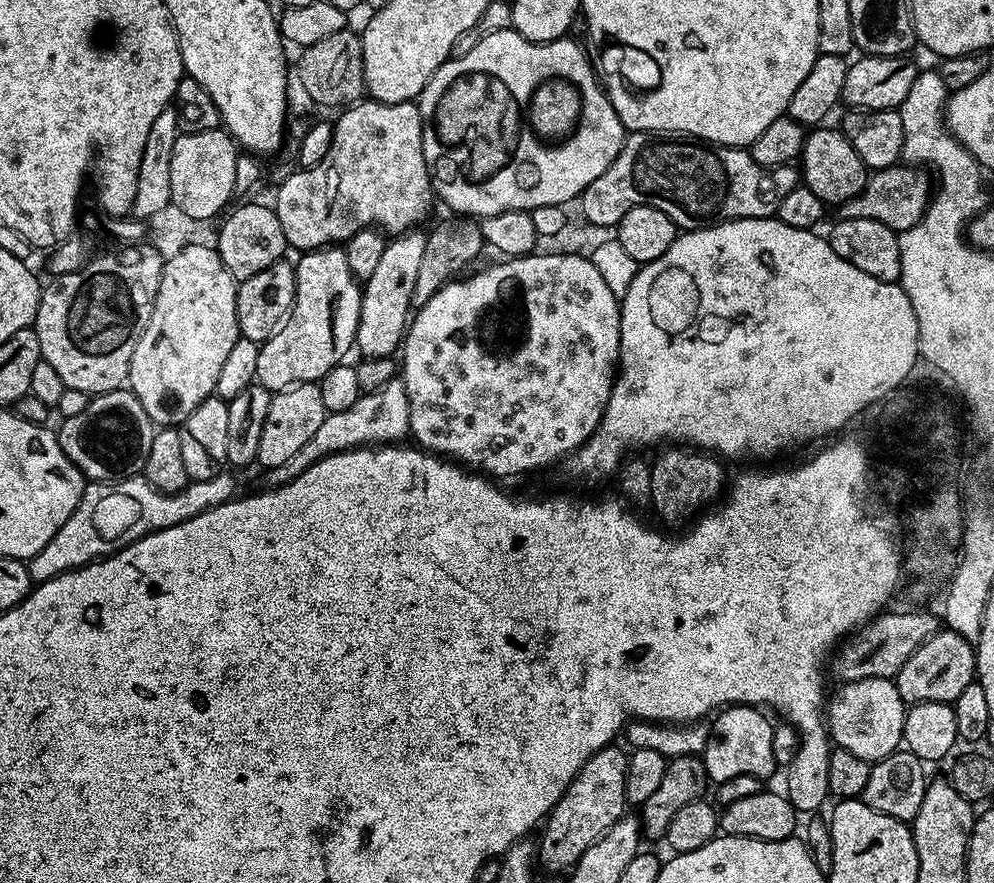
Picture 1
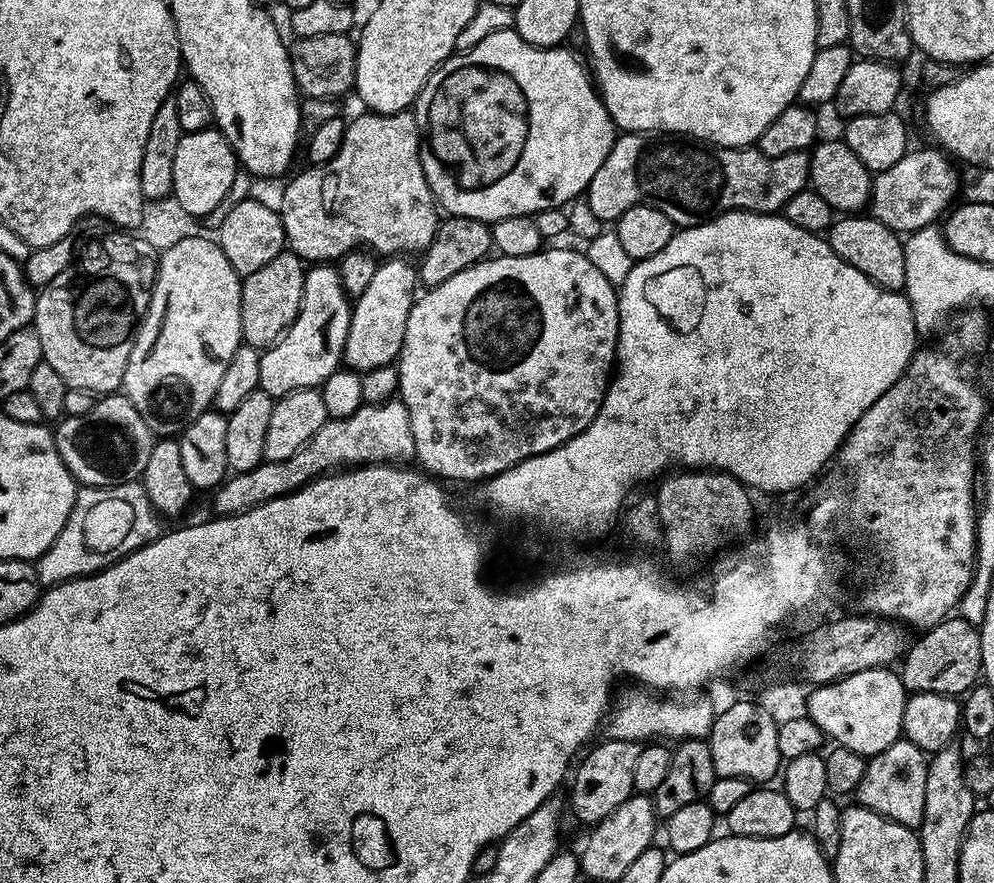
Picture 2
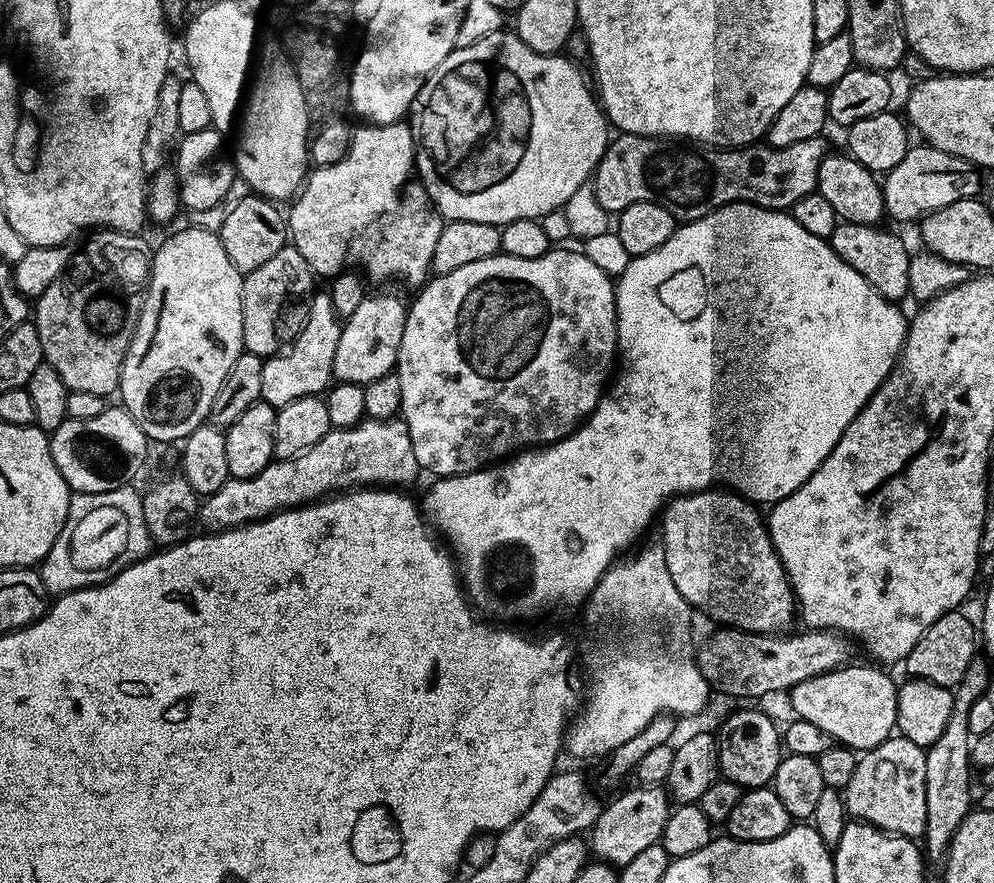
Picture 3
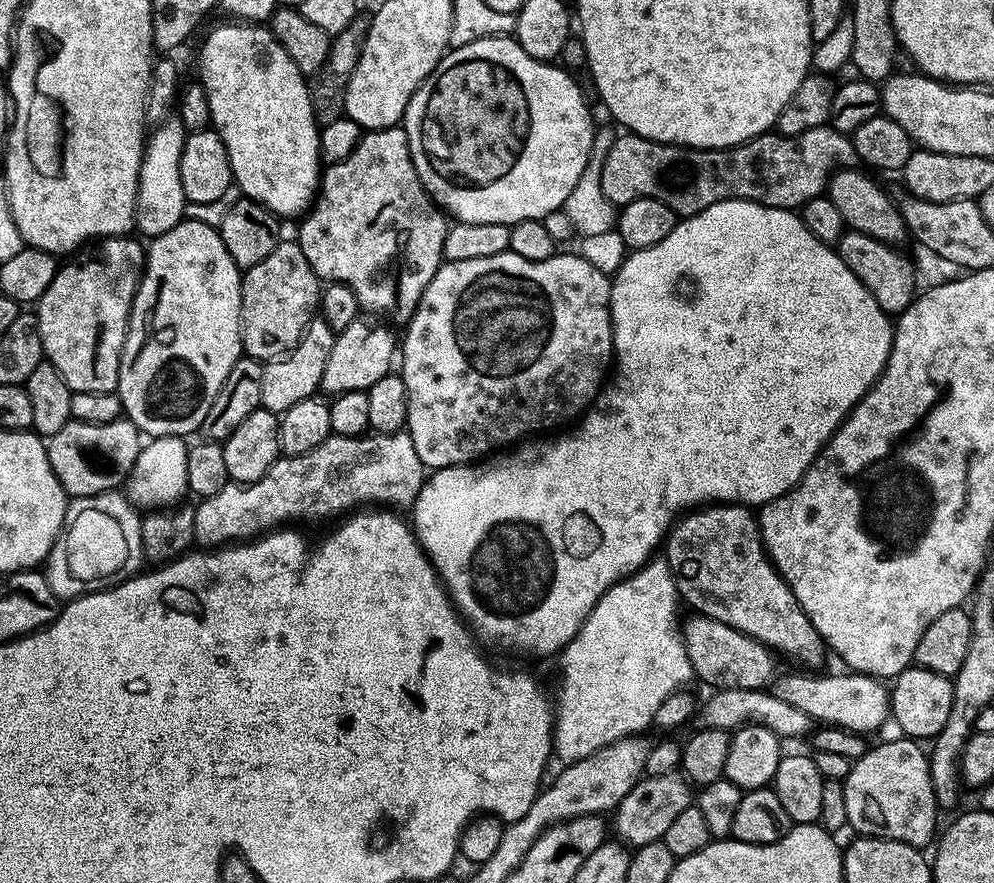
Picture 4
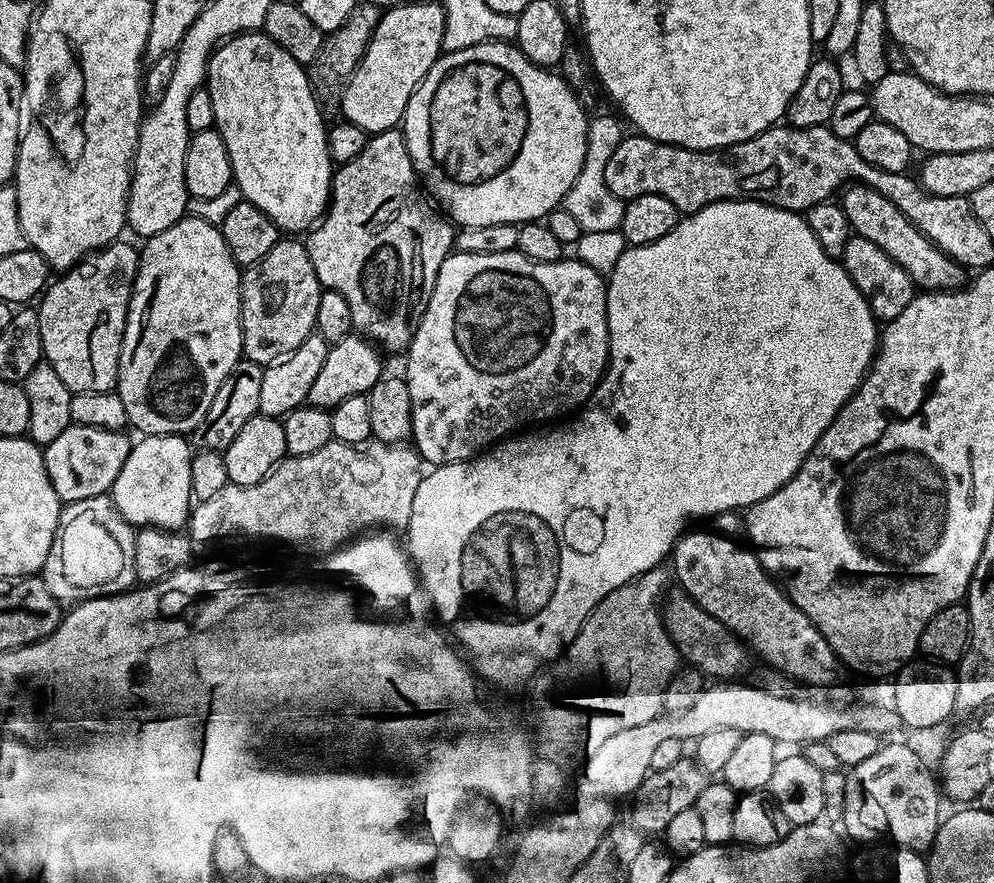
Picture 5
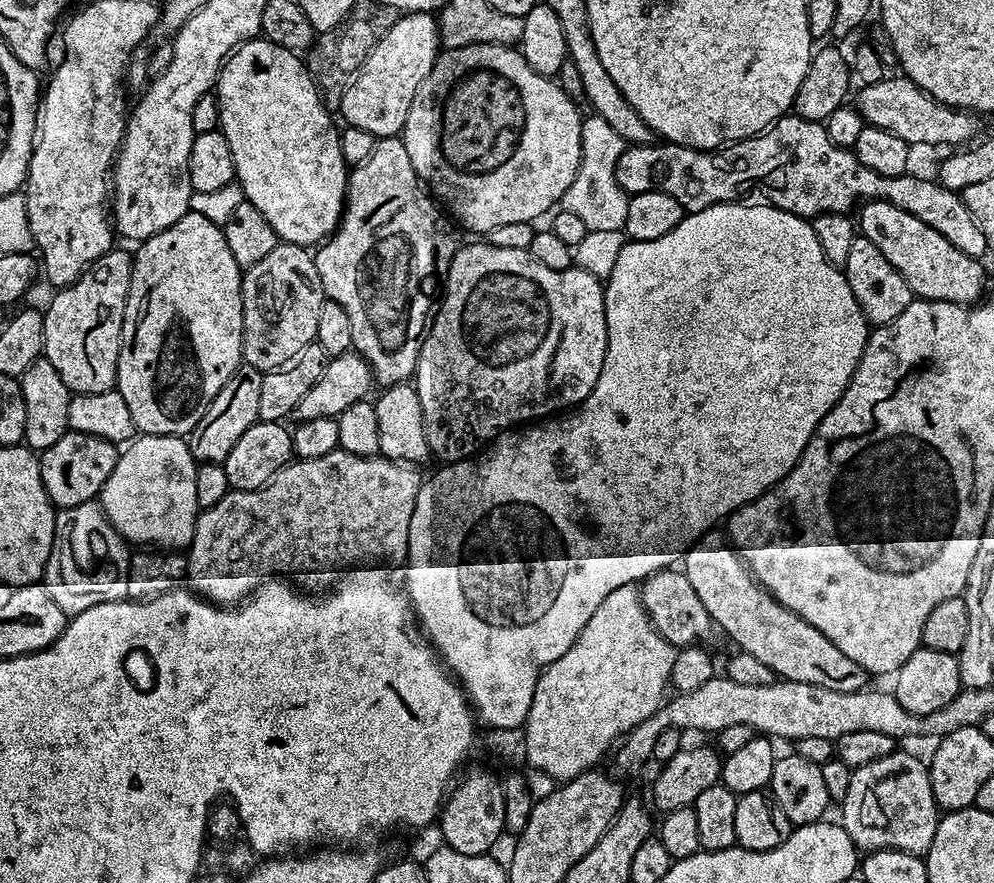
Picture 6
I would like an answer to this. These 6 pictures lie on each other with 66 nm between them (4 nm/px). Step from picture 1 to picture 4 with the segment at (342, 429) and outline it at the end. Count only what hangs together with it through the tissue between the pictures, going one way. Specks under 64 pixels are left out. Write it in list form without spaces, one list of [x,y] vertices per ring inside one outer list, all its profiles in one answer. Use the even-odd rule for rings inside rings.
[[[407,431],[391,434],[365,434],[362,436],[331,435],[314,450],[301,456],[281,455],[253,484],[230,482],[218,494],[203,497],[195,505],[195,543],[200,546],[228,546],[233,542],[247,542],[281,526],[291,525],[291,520],[324,520],[327,516],[343,517],[361,506],[387,506],[392,510],[411,509],[416,503],[426,479],[424,463],[414,450],[414,442]]]

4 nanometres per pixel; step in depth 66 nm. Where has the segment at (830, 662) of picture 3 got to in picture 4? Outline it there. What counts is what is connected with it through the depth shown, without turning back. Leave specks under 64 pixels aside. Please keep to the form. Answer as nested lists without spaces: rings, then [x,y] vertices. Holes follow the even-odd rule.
[[[692,614],[682,624],[684,645],[690,658],[692,675],[697,681],[709,684],[712,690],[733,688],[734,690],[764,690],[771,685],[777,675],[777,657],[772,649],[762,642],[734,630],[734,626],[726,626],[726,622],[718,622],[709,616]]]

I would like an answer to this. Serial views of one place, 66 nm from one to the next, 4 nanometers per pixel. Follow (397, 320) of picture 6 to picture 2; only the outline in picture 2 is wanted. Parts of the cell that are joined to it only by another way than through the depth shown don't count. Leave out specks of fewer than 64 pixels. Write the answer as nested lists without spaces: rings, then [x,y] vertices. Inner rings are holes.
[[[365,111],[363,115],[347,121],[348,129],[336,157],[328,164],[305,167],[305,172],[298,173],[285,186],[284,197],[281,198],[280,204],[278,203],[280,221],[284,227],[284,239],[287,247],[305,262],[336,262],[348,252],[353,252],[358,246],[363,246],[365,249],[371,250],[384,258],[396,258],[401,254],[412,254],[408,252],[420,254],[430,246],[430,242],[436,233],[436,228],[440,225],[441,217],[439,215],[436,216],[436,212],[438,213],[436,198],[432,195],[430,186],[426,182],[426,174],[422,170],[422,162],[420,161],[420,128],[416,125],[415,115],[411,111],[395,112],[394,114]]]

